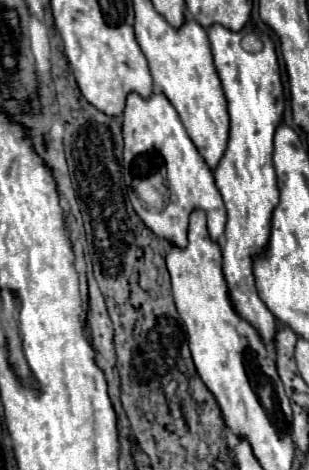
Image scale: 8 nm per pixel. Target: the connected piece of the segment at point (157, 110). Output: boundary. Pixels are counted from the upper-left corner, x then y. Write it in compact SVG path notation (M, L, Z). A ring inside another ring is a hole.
M129 93L125 101L125 111L123 111L123 139L125 139L125 151L123 151L123 167L127 169L127 161L133 161L135 157L155 151L163 157L165 167L167 167L167 189L169 189L169 205L165 209L157 211L147 211L143 209L141 201L131 195L131 203L137 211L137 215L143 219L143 223L159 237L165 237L173 245L185 247L187 245L187 223L189 223L189 213L193 209L203 209L207 213L207 229L213 239L219 239L225 231L225 207L219 189L215 187L213 173L209 165L203 161L199 155L197 147L189 139L175 107L163 93L153 93L151 97L143 99L137 93Z

